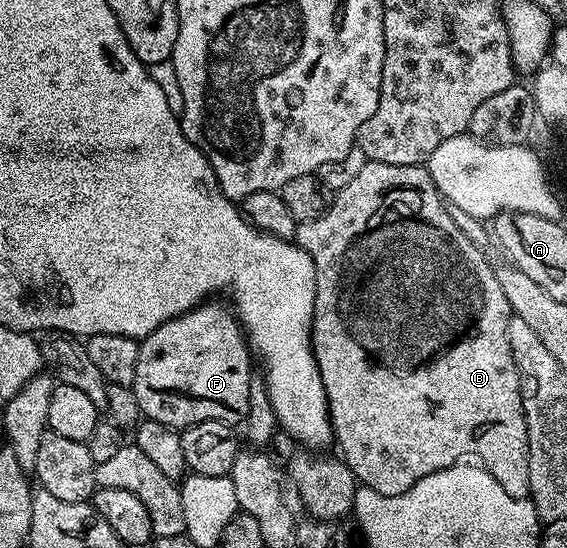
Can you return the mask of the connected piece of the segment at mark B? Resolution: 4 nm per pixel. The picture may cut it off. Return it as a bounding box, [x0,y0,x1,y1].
[294,160,531,499]

